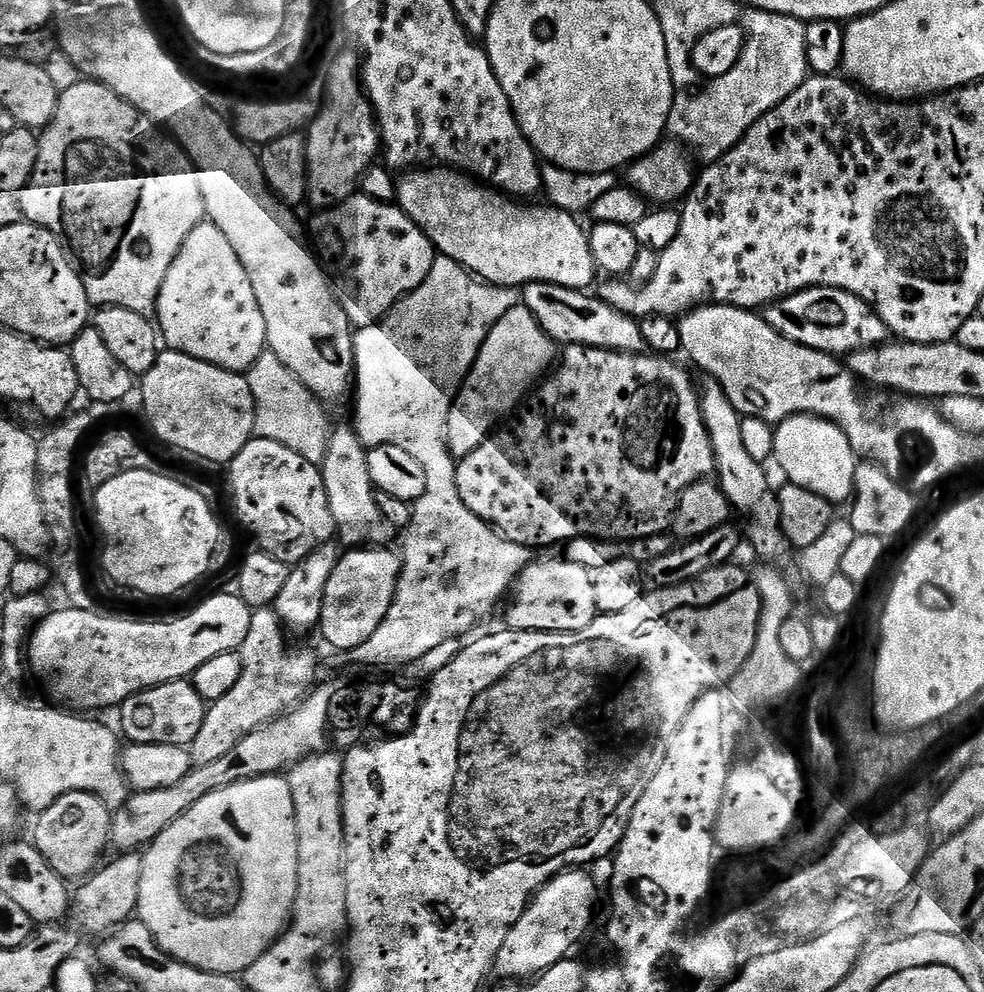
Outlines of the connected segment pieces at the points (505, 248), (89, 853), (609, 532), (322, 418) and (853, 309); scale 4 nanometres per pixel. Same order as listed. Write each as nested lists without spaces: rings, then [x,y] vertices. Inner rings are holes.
[[[420,166],[405,171],[396,182],[395,203],[428,235],[439,255],[450,257],[486,284],[497,284],[499,288],[520,288],[534,282],[550,282],[588,290],[592,283],[597,283],[598,269],[594,254],[590,254],[588,232],[571,212],[563,212],[544,202],[521,202],[448,166]]]
[[[72,792],[58,798],[49,809],[44,809],[35,817],[36,837],[34,843],[36,849],[50,862],[50,866],[62,877],[65,882],[83,881],[101,867],[100,855],[109,851],[112,838],[112,818],[114,812],[103,804],[102,799],[92,793]]]
[[[567,345],[554,371],[539,381],[538,387],[527,397],[523,407],[507,421],[509,424],[505,423],[499,430],[493,431],[492,435],[484,439],[482,446],[478,446],[470,454],[459,457],[456,481],[458,494],[462,494],[462,502],[466,502],[466,506],[470,506],[474,514],[478,514],[478,518],[492,525],[501,536],[522,545],[523,548],[533,550],[548,548],[551,544],[563,545],[579,536],[593,536],[596,540],[637,540],[657,536],[659,532],[668,532],[672,513],[676,511],[680,495],[691,484],[709,479],[716,472],[716,454],[712,449],[710,434],[704,425],[697,385],[692,385],[687,370],[679,368],[672,360],[675,359],[665,358],[660,354],[612,352],[609,348]]]
[[[267,350],[256,359],[246,375],[256,407],[255,435],[261,440],[282,442],[282,446],[290,446],[290,450],[302,454],[302,458],[310,463],[323,465],[328,449],[330,423],[324,413],[327,412],[325,405],[320,403],[320,399],[281,360],[276,359],[273,352]]]
[[[806,288],[803,292],[795,292],[792,296],[786,296],[777,300],[775,304],[769,304],[763,309],[764,321],[778,334],[790,338],[807,348],[813,348],[819,352],[831,352],[837,358],[847,357],[850,352],[857,352],[860,348],[877,348],[889,339],[890,333],[878,318],[878,314],[862,298],[850,294],[846,290],[837,288]]]

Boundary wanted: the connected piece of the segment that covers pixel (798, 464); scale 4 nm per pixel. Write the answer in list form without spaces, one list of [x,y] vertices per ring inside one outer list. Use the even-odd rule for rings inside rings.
[[[791,416],[775,425],[776,441],[774,442],[774,460],[780,463],[784,471],[784,480],[794,486],[802,486],[822,498],[826,498],[833,506],[847,505],[854,495],[854,474],[858,457],[850,446],[850,438],[831,420],[822,420],[819,416]]]

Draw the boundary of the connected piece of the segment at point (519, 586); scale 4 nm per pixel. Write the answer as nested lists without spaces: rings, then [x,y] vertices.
[[[561,558],[561,560],[533,559],[532,563],[524,567],[516,577],[514,591],[510,596],[512,605],[508,608],[507,627],[513,632],[573,632],[574,630],[586,630],[586,626],[590,626],[590,622],[594,622],[598,615],[594,606],[594,582],[592,577],[593,573],[589,568],[567,558]]]

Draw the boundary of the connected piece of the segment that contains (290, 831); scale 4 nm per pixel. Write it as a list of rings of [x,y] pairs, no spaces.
[[[273,774],[270,776],[259,776],[249,780],[239,780],[230,786],[222,786],[222,790],[214,790],[194,802],[182,818],[170,822],[158,838],[147,845],[142,852],[142,882],[138,882],[138,906],[136,907],[138,918],[148,927],[150,934],[158,942],[166,954],[178,958],[195,968],[210,970],[218,974],[230,974],[231,976],[242,974],[262,954],[266,954],[268,947],[284,933],[284,929],[292,922],[292,911],[298,898],[298,826],[294,818],[294,798],[290,798],[290,786],[283,775]]]

